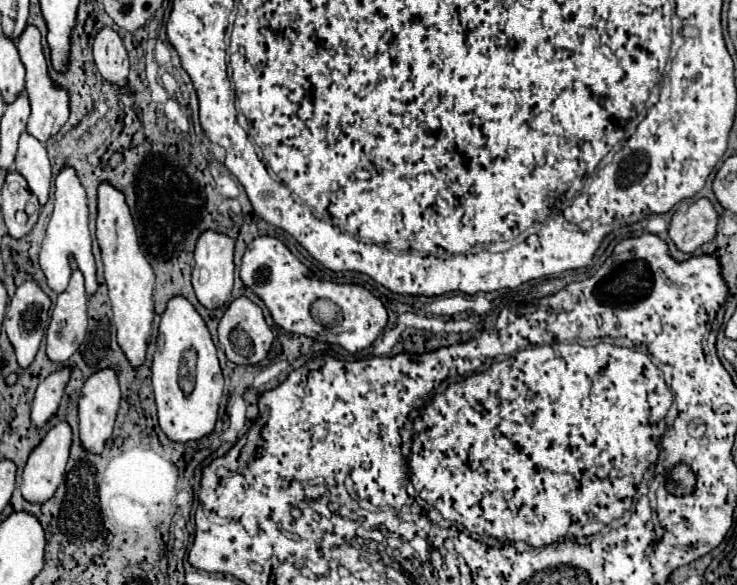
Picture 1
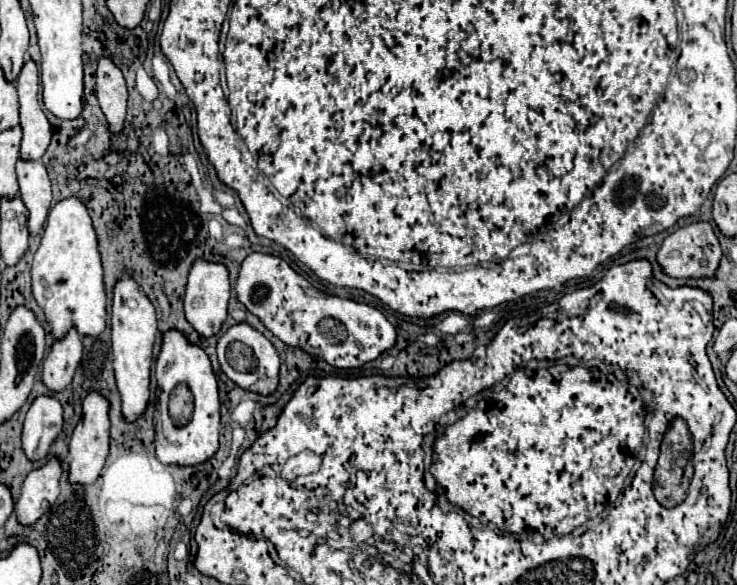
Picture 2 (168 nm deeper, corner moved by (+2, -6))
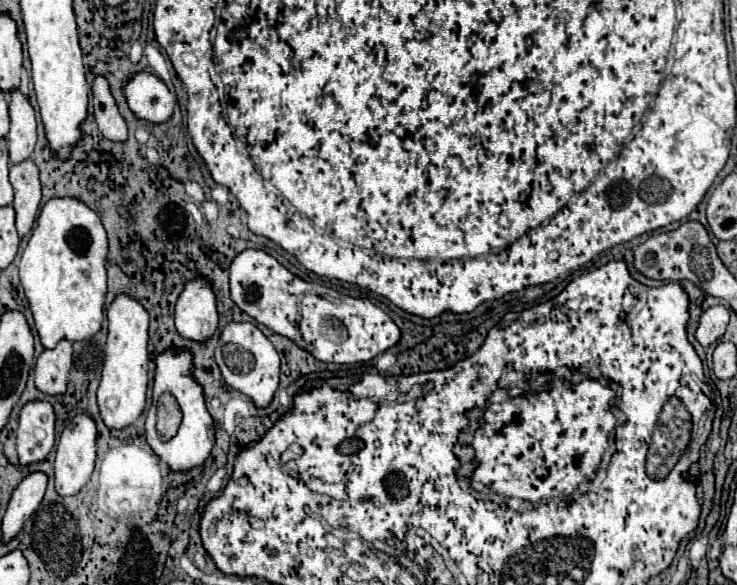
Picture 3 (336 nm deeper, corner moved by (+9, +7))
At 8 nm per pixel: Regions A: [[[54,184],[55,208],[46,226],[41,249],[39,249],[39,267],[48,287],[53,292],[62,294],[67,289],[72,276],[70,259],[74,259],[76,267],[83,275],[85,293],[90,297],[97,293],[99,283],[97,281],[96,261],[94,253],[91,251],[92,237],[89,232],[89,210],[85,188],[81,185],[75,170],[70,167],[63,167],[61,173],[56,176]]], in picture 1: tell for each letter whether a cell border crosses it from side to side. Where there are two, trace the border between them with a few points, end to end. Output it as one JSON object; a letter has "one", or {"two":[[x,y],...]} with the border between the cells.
{"A":"one"}

